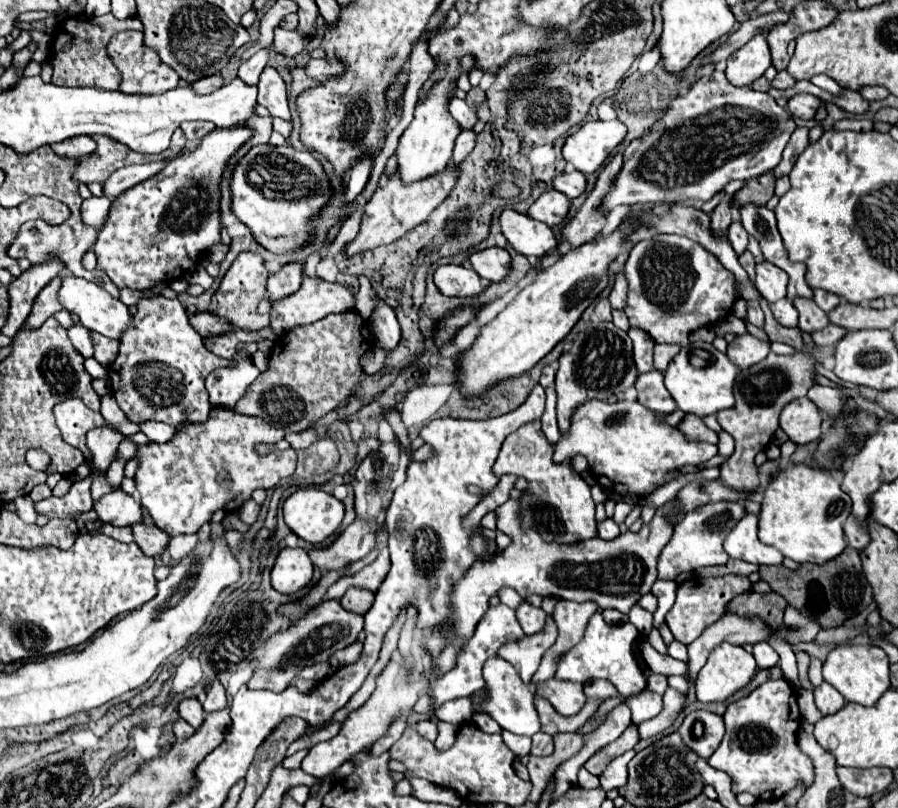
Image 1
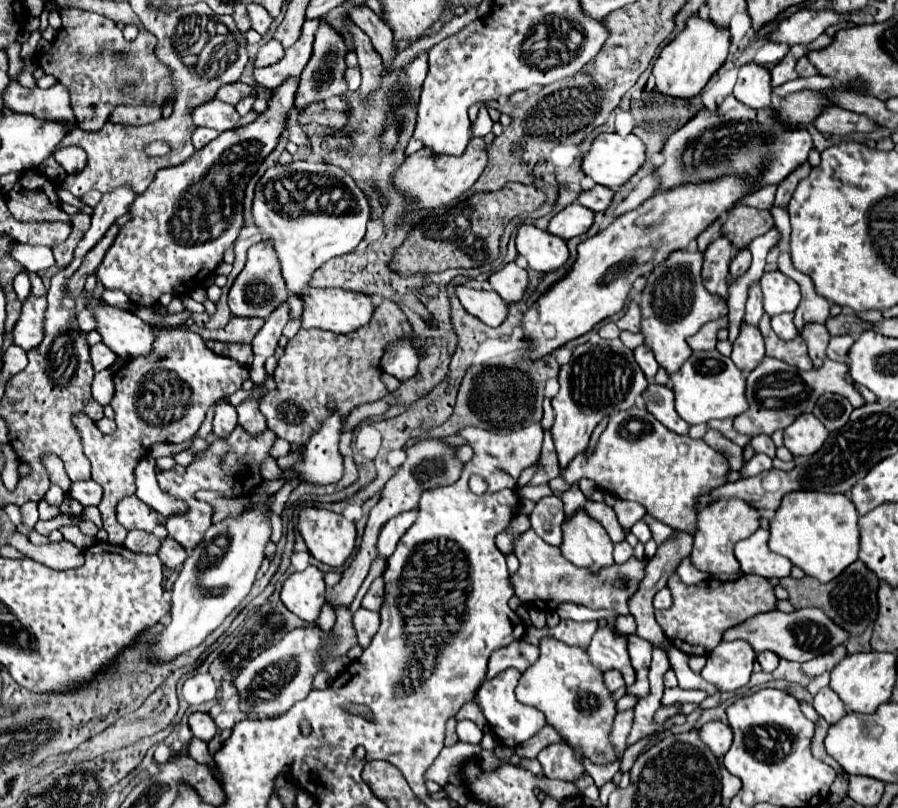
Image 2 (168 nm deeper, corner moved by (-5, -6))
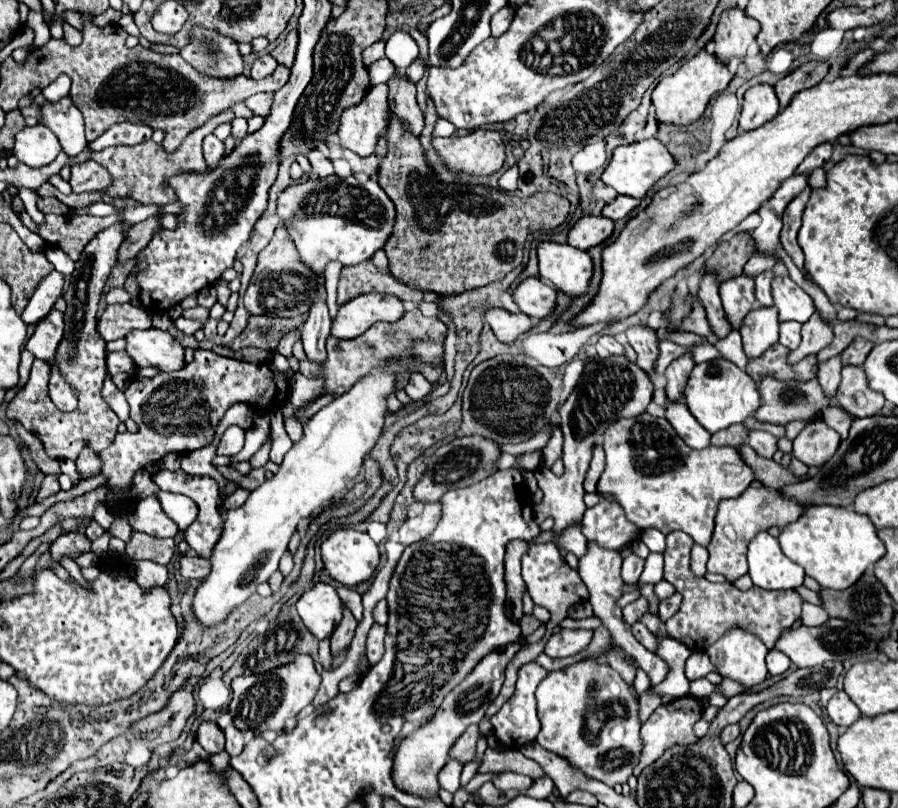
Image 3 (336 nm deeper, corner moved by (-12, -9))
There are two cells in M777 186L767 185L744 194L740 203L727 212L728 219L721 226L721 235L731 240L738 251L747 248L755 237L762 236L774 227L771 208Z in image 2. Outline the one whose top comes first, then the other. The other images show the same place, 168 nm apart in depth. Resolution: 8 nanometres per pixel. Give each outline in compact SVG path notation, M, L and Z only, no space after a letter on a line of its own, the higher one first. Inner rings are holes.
M767 185L765 187L755 188L754 191L744 194L740 203L756 209L771 209L776 193L777 186Z
M741 203L727 212L728 219L721 226L721 235L731 240L738 251L747 248L755 237L762 236L774 227L771 209L761 210Z

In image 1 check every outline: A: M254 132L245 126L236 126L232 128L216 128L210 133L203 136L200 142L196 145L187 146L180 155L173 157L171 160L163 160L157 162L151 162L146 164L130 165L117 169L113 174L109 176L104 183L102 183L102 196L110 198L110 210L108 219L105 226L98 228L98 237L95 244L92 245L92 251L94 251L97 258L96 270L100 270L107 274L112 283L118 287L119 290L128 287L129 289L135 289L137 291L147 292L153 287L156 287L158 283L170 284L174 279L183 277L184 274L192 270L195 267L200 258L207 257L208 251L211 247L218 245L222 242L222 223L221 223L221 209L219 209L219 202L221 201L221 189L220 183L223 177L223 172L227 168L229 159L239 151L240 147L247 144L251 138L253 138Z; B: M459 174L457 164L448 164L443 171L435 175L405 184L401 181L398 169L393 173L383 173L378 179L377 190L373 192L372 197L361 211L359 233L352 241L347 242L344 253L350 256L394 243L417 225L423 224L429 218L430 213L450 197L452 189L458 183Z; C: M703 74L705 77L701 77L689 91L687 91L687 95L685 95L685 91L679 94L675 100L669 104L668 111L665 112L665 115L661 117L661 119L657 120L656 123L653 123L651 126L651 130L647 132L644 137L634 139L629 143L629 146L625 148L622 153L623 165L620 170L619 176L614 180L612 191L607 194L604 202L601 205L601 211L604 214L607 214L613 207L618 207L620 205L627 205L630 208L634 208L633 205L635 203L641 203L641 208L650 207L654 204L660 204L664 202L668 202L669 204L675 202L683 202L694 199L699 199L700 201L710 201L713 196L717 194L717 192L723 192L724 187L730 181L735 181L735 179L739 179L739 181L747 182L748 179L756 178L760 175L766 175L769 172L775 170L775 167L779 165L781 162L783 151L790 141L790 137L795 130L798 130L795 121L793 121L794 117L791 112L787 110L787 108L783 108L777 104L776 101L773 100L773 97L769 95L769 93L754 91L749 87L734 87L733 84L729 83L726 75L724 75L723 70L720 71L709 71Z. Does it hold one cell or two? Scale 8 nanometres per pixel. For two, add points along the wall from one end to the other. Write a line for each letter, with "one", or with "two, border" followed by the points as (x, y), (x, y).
A: two, border (168, 160), (162, 168), (149, 178), (138, 182), (111, 199)
B: one
C: one

